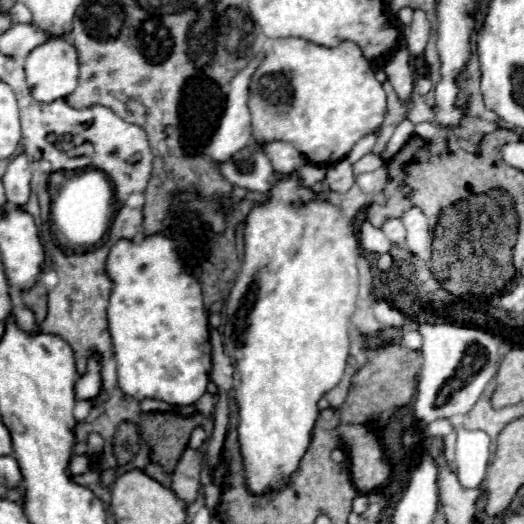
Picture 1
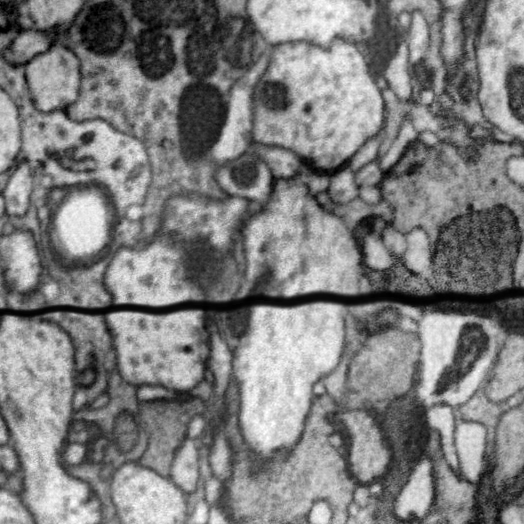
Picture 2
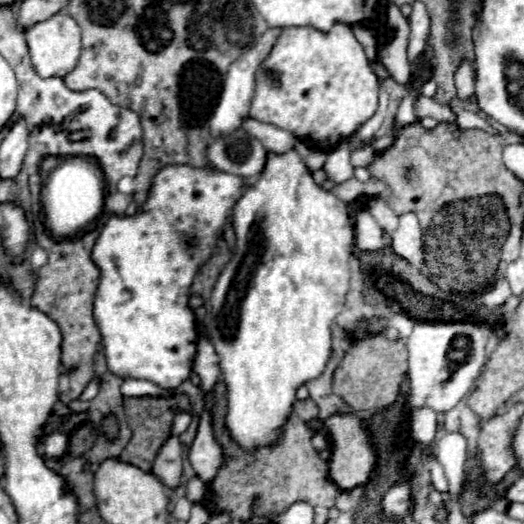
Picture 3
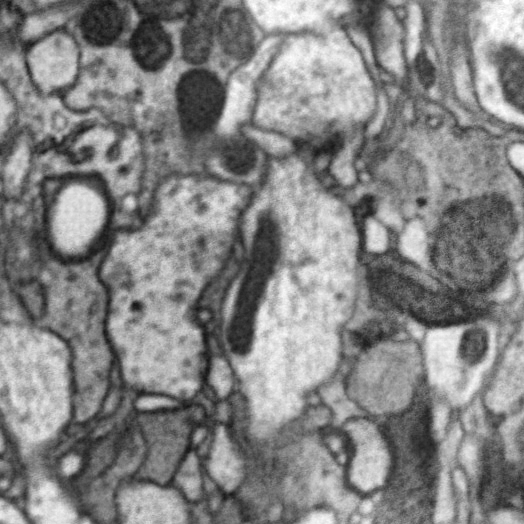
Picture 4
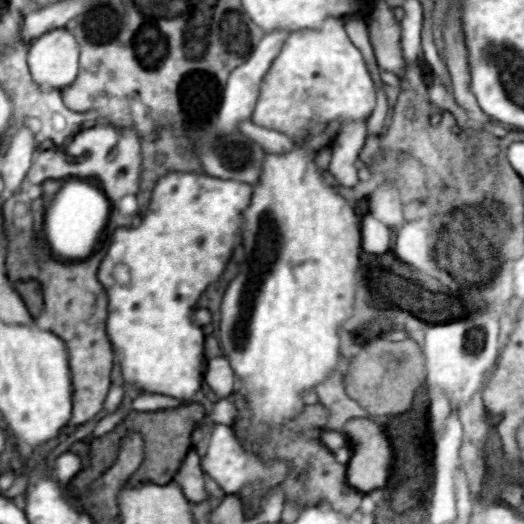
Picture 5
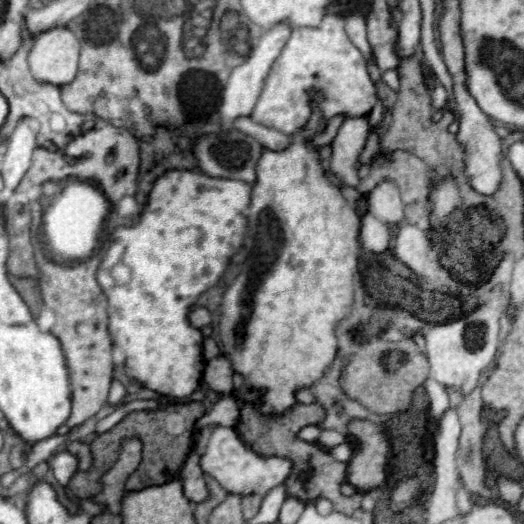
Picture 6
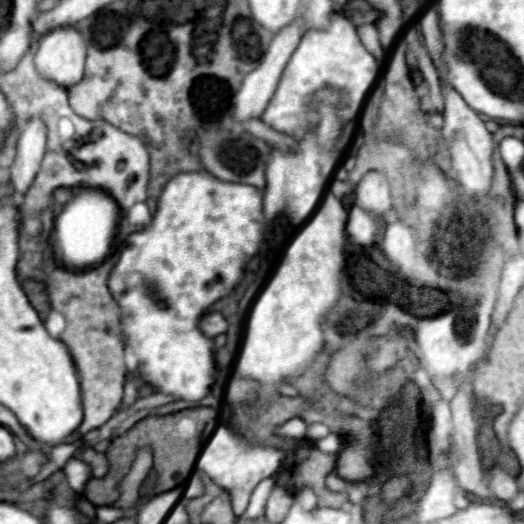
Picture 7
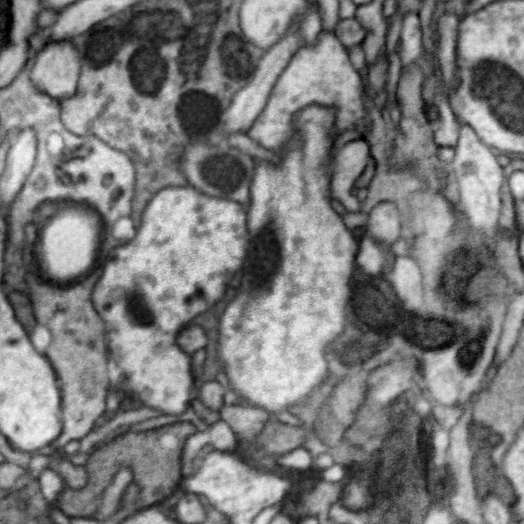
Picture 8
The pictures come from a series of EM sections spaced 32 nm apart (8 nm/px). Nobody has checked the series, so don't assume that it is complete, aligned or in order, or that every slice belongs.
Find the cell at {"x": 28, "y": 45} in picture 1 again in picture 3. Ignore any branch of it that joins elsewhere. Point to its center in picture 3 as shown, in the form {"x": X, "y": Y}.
{"x": 34, "y": 9}

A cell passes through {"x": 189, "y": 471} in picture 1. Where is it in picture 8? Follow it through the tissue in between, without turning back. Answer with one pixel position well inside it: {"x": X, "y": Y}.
{"x": 189, "y": 512}

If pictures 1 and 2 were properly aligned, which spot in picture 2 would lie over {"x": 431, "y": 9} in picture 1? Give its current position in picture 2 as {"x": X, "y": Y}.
{"x": 432, "y": 15}

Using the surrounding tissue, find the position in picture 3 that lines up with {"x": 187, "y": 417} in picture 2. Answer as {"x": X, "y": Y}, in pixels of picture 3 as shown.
{"x": 172, "y": 414}

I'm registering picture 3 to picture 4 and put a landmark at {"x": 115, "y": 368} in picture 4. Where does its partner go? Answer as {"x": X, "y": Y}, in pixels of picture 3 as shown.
{"x": 102, "y": 351}

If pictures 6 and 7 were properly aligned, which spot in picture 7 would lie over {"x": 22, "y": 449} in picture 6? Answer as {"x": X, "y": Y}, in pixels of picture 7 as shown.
{"x": 37, "y": 456}

